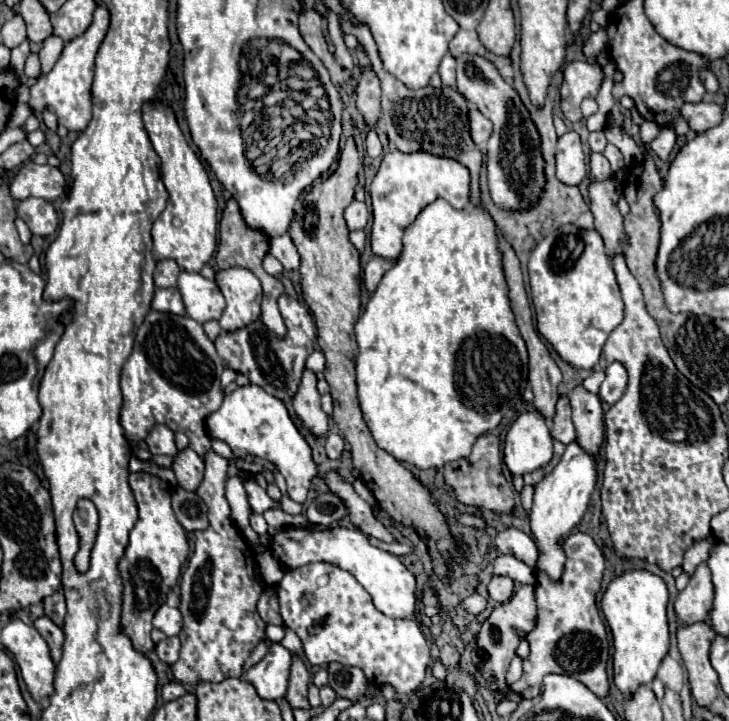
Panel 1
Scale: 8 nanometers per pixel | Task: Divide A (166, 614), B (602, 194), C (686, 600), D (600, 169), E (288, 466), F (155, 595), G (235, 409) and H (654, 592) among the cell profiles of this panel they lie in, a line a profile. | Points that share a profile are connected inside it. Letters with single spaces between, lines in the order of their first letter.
A
B
C
D
E G
F
H

